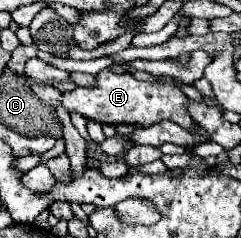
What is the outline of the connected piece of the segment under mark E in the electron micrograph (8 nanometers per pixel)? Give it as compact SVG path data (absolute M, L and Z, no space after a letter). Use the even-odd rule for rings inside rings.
M108 68L96 76L96 88L74 88L72 92L62 94L62 106L68 114L78 112L86 120L94 120L100 124L138 124L138 126L152 126L160 120L172 120L182 124L184 130L198 132L192 118L188 116L184 104L188 98L182 94L180 88L168 84L148 84L136 80L132 74L114 74Z

